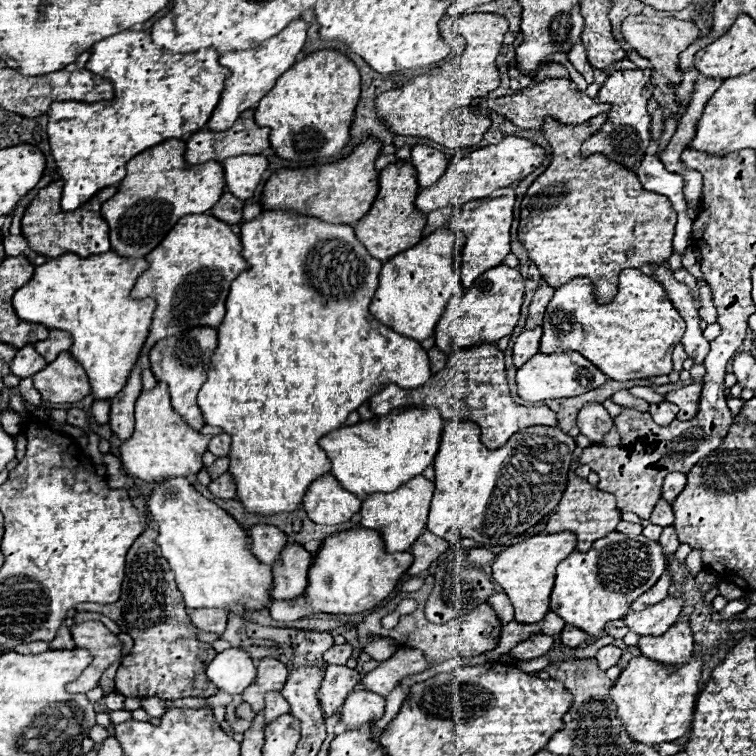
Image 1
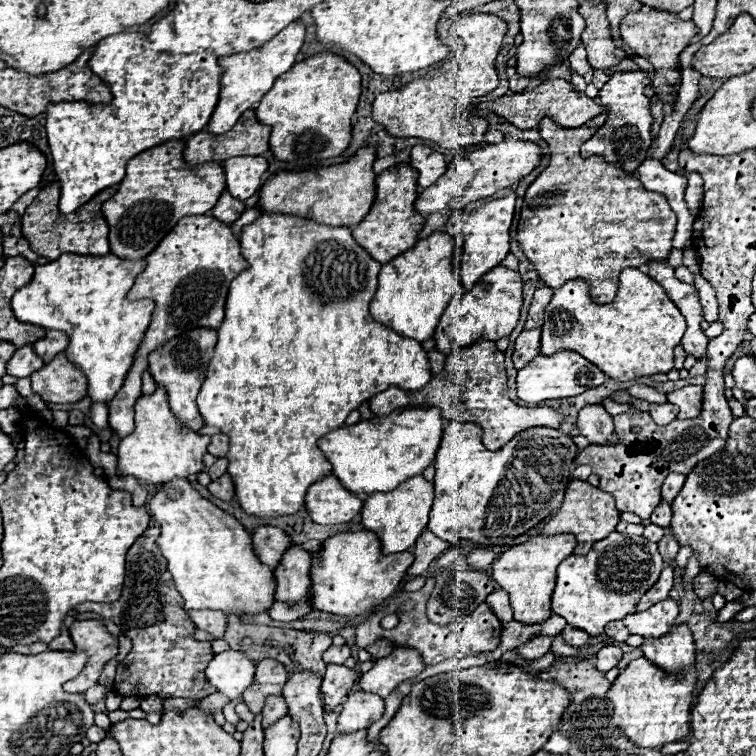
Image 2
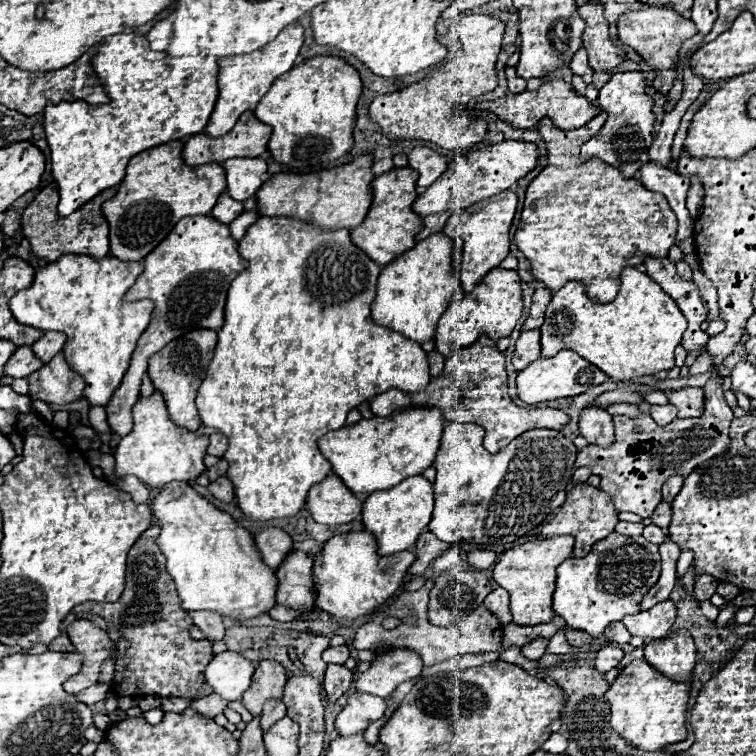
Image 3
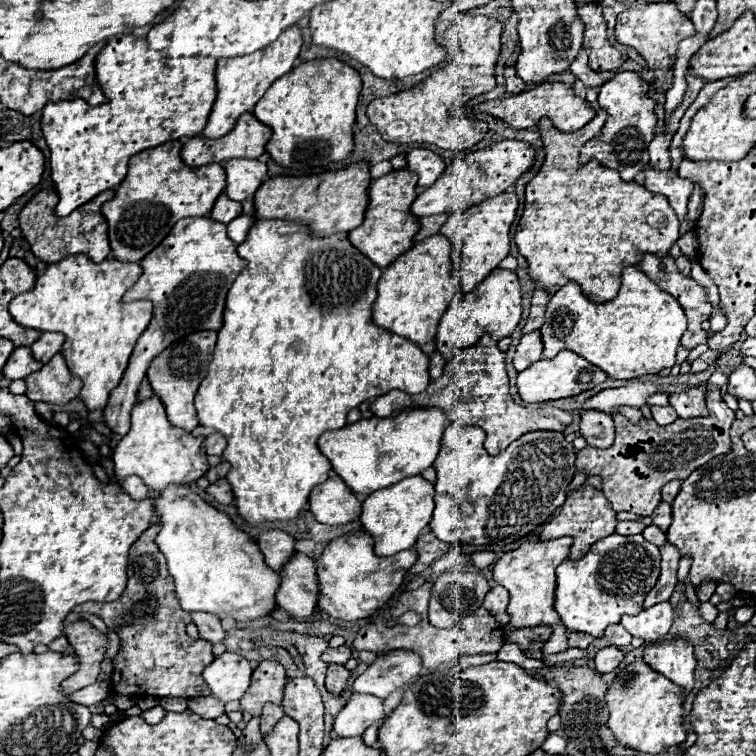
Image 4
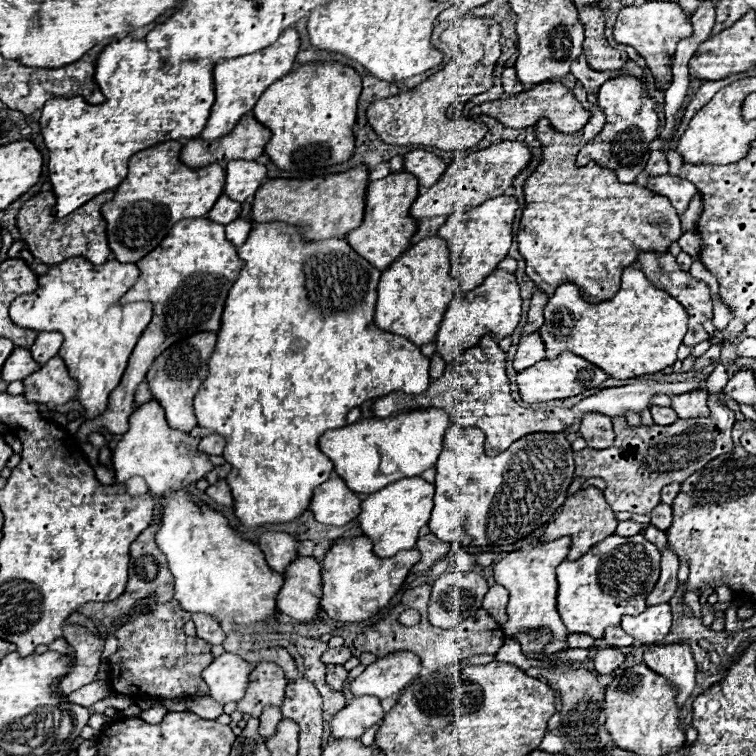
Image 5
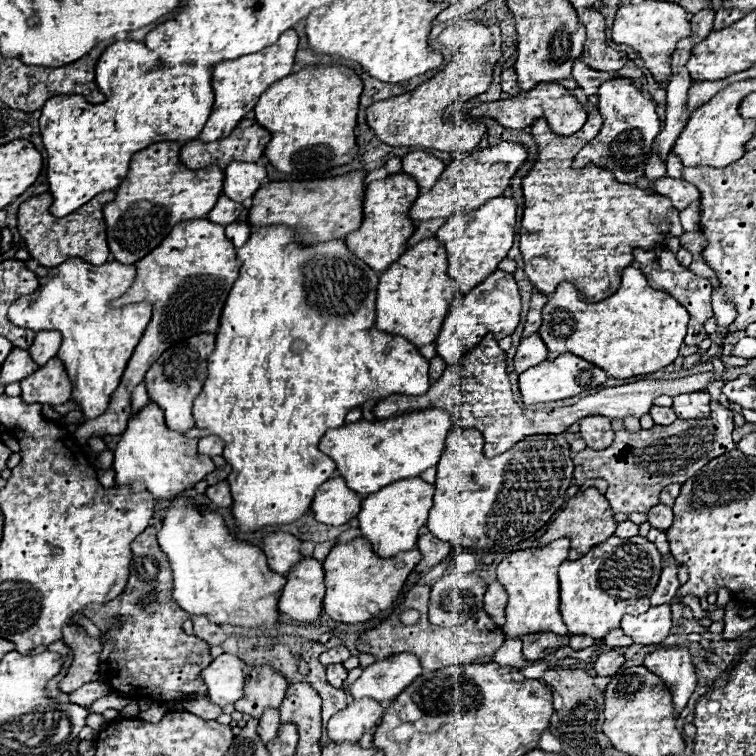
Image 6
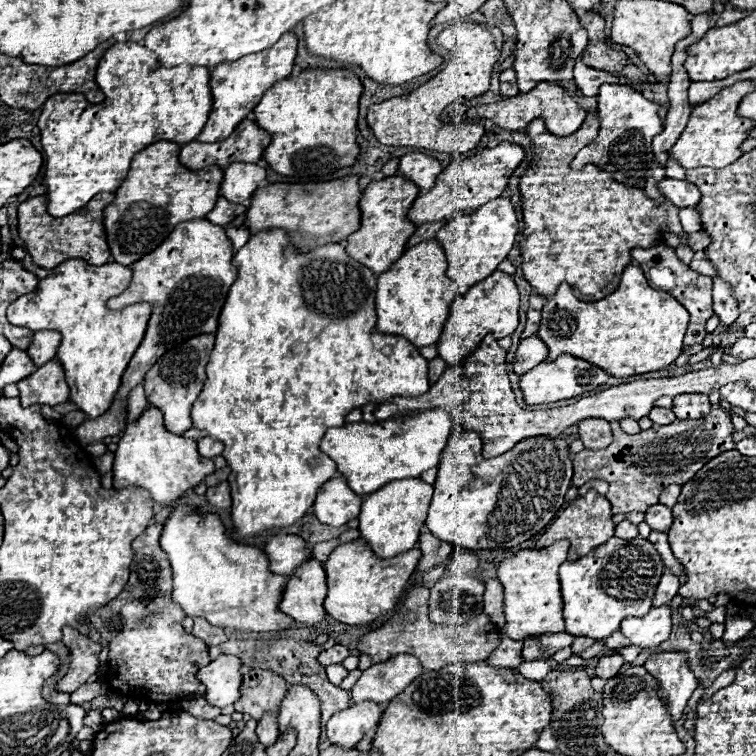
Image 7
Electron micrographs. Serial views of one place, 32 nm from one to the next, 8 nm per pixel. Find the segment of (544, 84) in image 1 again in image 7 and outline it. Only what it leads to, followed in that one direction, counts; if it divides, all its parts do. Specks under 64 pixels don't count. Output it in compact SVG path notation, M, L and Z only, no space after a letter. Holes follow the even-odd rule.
M540 82L530 92L518 94L514 98L506 98L506 100L500 100L500 102L494 102L494 104L482 104L482 106L471 108L466 115L469 118L490 118L504 130L522 130L534 118L542 116L544 122L546 122L546 128L552 134L556 134L556 136L570 136L570 134L574 134L582 126L582 122L586 118L586 112L574 102L574 98L568 96L562 86L550 84L550 82Z

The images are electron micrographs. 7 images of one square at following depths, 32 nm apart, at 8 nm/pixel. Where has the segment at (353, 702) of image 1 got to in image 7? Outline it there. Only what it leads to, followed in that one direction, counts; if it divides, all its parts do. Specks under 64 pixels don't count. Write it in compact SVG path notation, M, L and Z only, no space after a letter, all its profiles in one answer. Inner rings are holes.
M354 702L346 710L334 714L326 724L328 740L336 746L352 748L356 746L366 732L378 726L382 708L376 702Z

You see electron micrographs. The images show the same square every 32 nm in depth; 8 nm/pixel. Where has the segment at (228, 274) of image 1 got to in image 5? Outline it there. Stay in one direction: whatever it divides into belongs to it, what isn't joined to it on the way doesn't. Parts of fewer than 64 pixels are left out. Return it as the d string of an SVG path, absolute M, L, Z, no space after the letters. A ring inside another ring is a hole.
M186 218L174 224L174 230L154 248L142 262L138 262L140 276L136 284L122 296L122 304L150 300L154 304L154 316L148 330L142 334L140 344L136 344L122 382L110 394L108 408L102 416L84 422L78 430L78 440L84 442L90 432L106 428L112 434L124 434L128 430L128 418L134 408L134 390L144 380L146 370L158 354L162 354L174 342L188 338L196 332L218 332L220 316L228 290L238 278L244 262L236 254L236 246L226 238L224 226L210 222L208 218Z

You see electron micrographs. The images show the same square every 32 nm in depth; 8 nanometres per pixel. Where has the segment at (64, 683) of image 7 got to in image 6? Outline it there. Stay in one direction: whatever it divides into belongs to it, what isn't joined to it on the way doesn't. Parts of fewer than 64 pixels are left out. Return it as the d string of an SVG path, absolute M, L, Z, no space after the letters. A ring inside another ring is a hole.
M64 626L64 642L72 648L74 662L58 688L70 694L80 686L92 682L92 676L98 672L102 640L88 636L80 626Z

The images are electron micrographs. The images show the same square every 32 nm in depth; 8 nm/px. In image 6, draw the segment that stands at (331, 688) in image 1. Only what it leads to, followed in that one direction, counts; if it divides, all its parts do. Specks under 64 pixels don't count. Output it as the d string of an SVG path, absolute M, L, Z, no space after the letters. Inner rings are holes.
M326 666L326 676L328 676L328 682L332 686L338 686L342 688L346 676L348 676L348 670L344 666Z

